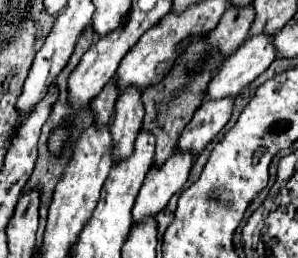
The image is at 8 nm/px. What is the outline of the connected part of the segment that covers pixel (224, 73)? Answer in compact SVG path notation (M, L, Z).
M258 35L246 39L236 53L232 53L222 69L212 77L204 101L216 101L222 97L236 97L240 91L250 85L258 75L262 75L270 63L276 59L272 39L266 35Z

